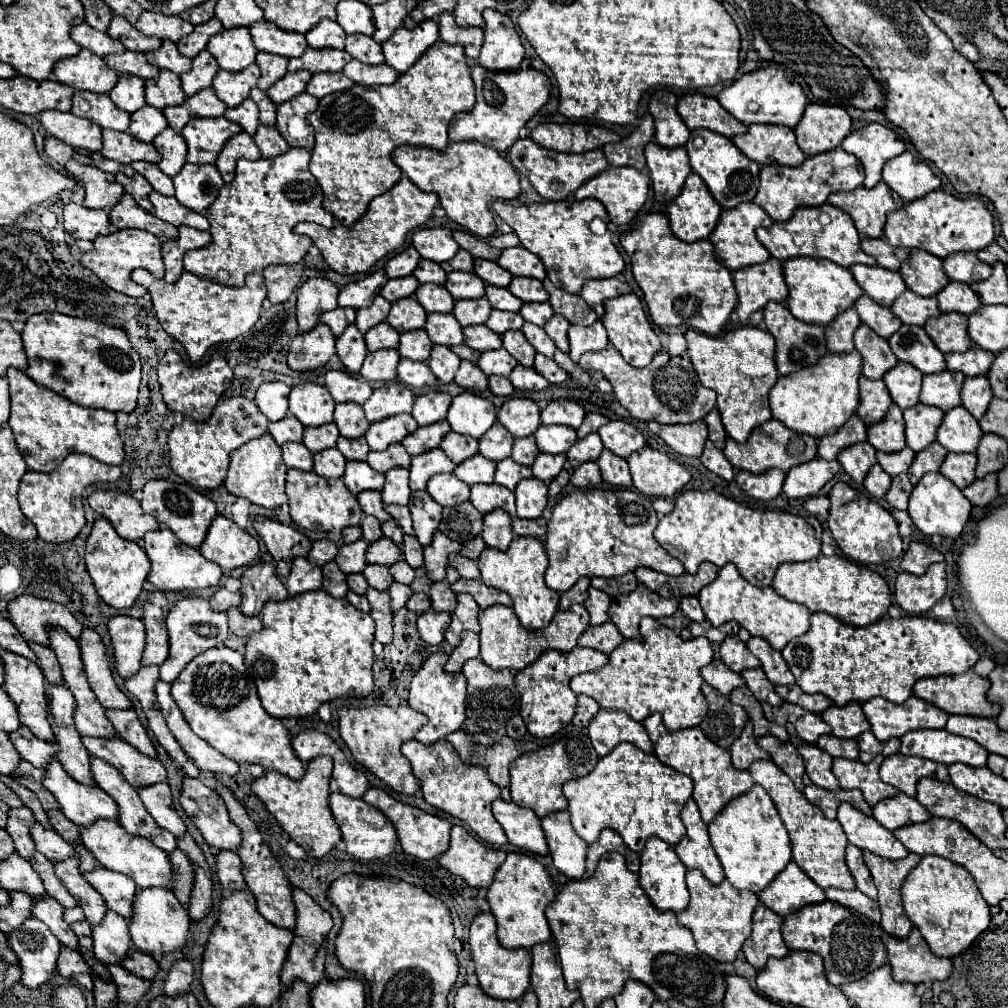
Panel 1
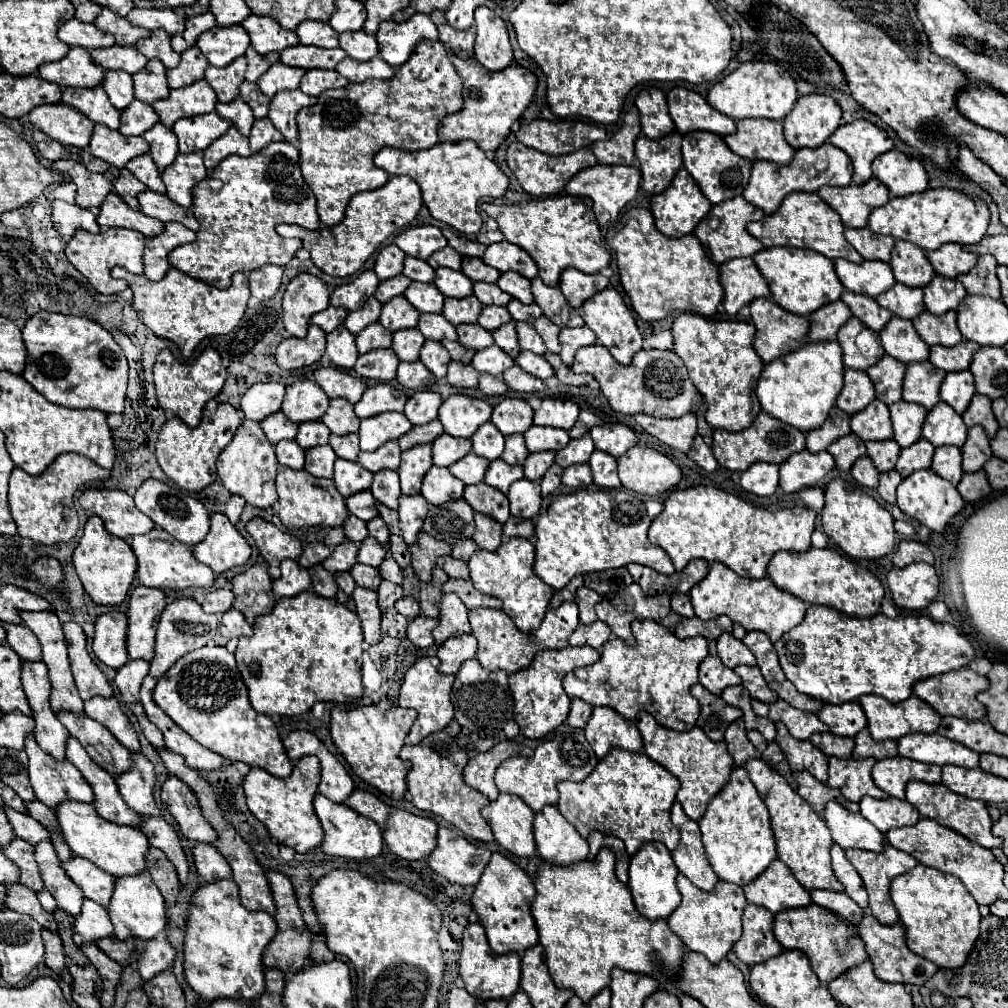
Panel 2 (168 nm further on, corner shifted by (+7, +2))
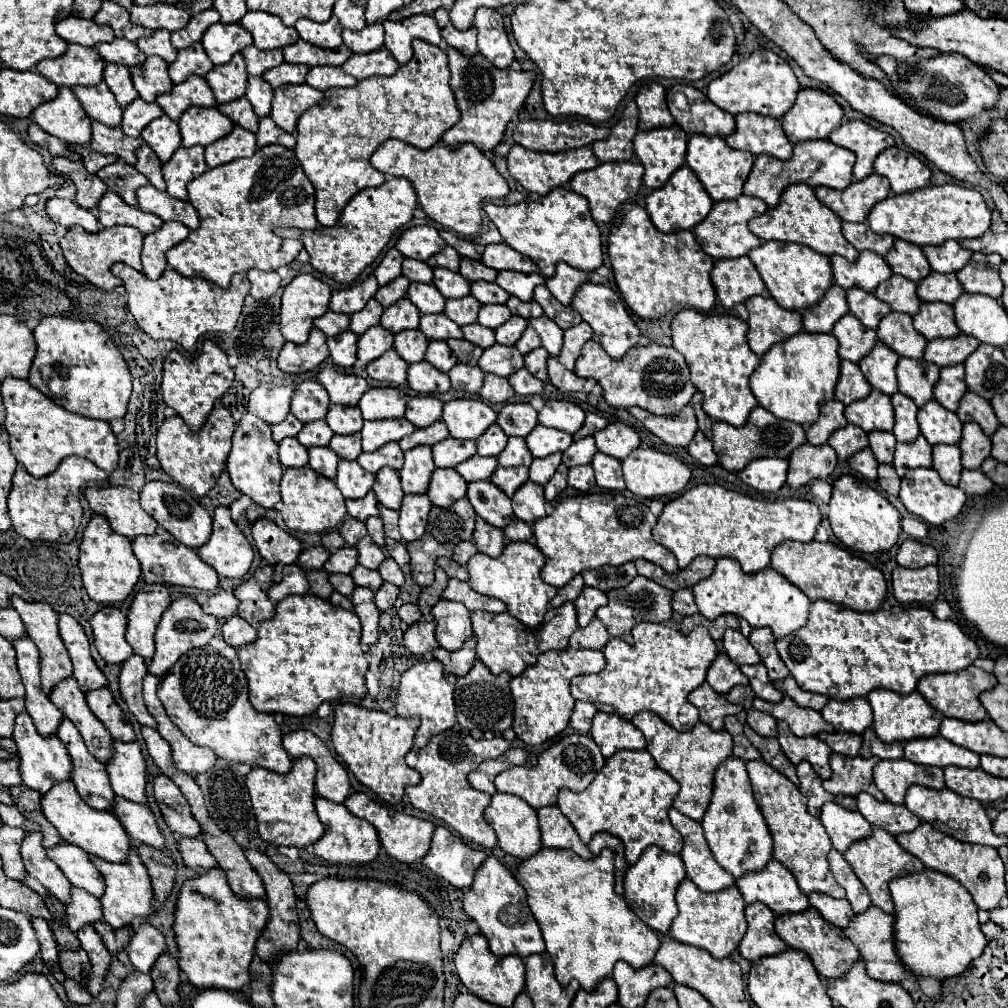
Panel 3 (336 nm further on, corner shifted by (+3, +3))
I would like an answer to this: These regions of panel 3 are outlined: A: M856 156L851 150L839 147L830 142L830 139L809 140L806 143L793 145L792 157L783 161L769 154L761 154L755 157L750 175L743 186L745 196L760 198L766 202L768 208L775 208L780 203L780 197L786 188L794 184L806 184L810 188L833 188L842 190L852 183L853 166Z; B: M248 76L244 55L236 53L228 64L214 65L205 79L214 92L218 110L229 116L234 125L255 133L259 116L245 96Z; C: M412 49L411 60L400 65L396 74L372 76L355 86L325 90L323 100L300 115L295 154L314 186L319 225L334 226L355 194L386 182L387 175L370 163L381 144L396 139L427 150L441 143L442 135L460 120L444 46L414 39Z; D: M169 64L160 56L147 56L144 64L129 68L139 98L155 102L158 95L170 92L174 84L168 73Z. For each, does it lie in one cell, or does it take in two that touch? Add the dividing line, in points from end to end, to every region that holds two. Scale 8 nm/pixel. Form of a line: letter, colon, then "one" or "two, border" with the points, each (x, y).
A: one
B: two, border (244, 95), (230, 101), (217, 105)
C: one
D: one

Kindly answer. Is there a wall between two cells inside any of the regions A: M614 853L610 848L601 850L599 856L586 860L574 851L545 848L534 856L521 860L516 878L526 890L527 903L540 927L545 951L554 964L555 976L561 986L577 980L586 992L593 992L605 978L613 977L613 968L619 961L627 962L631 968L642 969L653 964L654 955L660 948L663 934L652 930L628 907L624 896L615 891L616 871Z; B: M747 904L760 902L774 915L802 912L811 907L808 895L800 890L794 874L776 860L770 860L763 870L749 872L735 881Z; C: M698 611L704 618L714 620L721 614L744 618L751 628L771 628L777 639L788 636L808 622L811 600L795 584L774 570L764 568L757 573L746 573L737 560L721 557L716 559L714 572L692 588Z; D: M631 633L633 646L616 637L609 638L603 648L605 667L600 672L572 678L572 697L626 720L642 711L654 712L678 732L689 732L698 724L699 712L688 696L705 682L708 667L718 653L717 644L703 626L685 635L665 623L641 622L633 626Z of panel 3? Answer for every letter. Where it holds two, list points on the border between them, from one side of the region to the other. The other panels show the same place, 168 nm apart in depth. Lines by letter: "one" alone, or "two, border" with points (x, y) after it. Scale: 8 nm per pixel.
A: one
B: one
C: one
D: one

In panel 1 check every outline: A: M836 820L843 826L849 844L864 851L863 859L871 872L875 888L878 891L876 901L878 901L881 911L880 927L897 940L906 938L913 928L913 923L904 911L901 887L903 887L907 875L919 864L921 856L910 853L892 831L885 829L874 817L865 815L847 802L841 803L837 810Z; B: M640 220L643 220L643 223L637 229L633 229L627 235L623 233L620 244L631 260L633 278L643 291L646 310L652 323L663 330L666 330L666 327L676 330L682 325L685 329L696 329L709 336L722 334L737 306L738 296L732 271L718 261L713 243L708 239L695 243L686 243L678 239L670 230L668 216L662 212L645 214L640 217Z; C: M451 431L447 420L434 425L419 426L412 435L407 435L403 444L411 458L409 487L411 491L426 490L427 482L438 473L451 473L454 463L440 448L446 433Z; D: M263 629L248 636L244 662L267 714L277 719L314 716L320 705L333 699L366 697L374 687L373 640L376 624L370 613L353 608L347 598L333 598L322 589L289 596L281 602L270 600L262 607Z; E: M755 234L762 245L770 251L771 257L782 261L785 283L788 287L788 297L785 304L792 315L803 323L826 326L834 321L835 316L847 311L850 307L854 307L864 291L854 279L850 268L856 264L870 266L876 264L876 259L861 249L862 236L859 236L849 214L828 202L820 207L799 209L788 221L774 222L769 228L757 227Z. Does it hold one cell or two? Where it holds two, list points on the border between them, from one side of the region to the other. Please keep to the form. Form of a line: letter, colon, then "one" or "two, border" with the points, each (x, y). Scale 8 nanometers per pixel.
A: two, border (864, 852), (868, 850), (891, 859), (902, 858), (909, 854)
B: one
C: two, border (439, 447), (437, 446), (412, 456)
D: one
E: two, border (782, 262), (788, 258), (812, 256), (823, 257), (849, 268)

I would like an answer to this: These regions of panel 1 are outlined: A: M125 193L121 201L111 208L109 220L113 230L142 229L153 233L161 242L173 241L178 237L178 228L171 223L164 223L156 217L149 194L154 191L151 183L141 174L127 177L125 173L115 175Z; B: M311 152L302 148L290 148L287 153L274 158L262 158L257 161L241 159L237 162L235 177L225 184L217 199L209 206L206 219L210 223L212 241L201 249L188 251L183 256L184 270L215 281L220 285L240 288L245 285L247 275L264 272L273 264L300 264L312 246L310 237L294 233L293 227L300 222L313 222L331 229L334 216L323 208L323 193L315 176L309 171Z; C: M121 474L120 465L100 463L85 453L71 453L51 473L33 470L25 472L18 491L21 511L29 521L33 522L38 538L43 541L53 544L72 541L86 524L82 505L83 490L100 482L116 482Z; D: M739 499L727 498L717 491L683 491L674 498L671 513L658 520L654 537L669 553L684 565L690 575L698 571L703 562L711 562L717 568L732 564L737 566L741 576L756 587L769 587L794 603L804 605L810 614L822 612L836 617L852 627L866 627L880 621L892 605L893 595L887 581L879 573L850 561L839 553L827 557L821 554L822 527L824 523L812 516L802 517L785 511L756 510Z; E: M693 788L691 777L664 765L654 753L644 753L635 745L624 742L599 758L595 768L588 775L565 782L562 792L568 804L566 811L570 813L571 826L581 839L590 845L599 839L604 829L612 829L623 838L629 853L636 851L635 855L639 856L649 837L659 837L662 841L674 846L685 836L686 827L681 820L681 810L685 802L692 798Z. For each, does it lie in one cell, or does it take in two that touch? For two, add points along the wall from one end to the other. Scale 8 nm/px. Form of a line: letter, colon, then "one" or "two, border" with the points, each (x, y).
A: two, border (125, 192), (142, 208), (151, 212)
B: one
C: one
D: two, border (820, 554), (809, 560), (783, 562), (774, 573), (772, 585)
E: one

